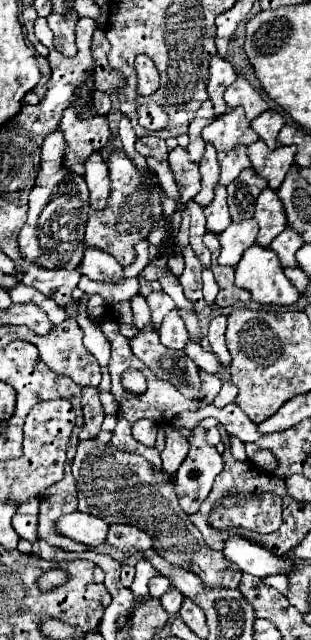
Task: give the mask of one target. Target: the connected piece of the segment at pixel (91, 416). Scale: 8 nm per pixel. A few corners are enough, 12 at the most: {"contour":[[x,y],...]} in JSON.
{"contour":[[82,388],[84,428],[78,440],[94,438],[104,420],[96,388]]}

